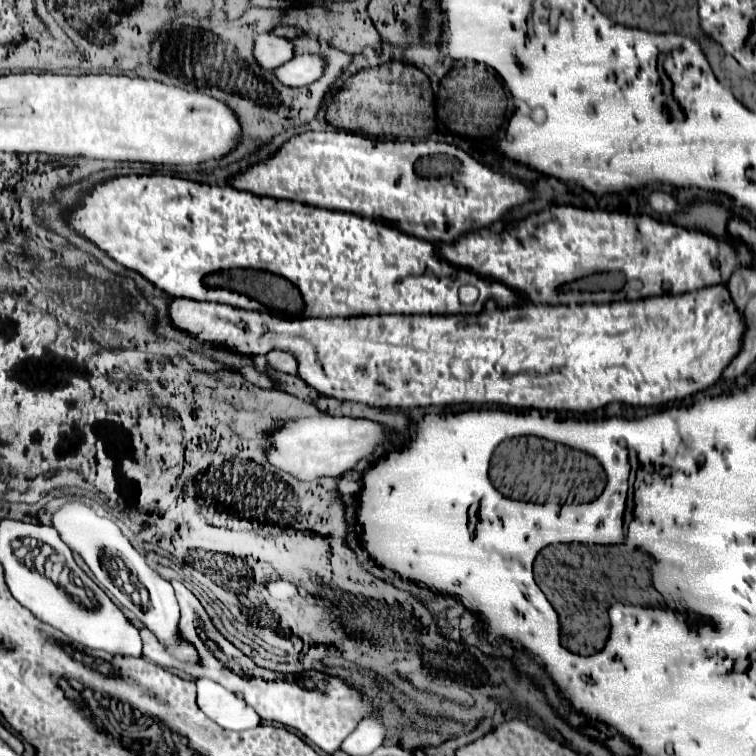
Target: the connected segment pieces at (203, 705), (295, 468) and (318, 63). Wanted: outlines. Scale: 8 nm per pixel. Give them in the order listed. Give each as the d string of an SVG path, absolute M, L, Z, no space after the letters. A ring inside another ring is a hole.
M199 678L195 684L199 708L225 730L251 730L261 724L257 712L221 684L209 678Z
M329 414L319 418L299 418L273 432L269 458L275 466L281 466L281 470L291 472L299 480L313 480L317 476L339 476L351 470L359 460L369 458L377 448L381 448L389 440L387 432L389 430L383 424L367 418Z
M299 56L299 62L297 58L293 58L291 62L283 64L281 68L275 70L275 76L287 84L287 86L305 86L305 84L311 84L315 80L319 80L325 72L325 60L321 56Z

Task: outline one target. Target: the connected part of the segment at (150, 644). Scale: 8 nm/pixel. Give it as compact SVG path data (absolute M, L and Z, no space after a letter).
M141 628L139 632L141 632L141 638L143 638L143 658L149 658L151 662L155 662L155 664L159 664L159 666L165 666L165 668L185 670L183 666L177 664L175 658L171 658L171 656L163 650L163 646L155 640L155 636L153 636L149 630Z

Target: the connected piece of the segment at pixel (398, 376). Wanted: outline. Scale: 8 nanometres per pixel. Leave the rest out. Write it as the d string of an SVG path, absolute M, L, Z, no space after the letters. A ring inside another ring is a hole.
M725 284L707 286L695 292L687 294L669 294L669 296L649 296L633 302L611 302L611 304L521 304L517 308L499 308L499 306L487 306L481 314L455 314L455 316L357 316L353 320L341 320L341 318L303 318L303 320L283 320L275 318L271 314L263 312L249 312L225 304L213 304L213 302L197 302L189 298L173 298L171 300L171 320L177 328L183 328L191 332L193 336L209 342L223 342L229 350L241 352L241 354L265 354L275 348L291 352L299 362L299 376L319 390L321 394L327 394L337 400L351 400L351 402L363 402L367 406L377 408L425 408L425 406L451 406L451 404L497 404L507 408L535 408L535 410L567 410L567 412L591 412L597 408L603 408L613 402L623 402L629 406L659 406L665 402L687 398L695 392L701 392L709 386L713 386L723 370L729 366L729 362L739 354L739 348L743 348L743 334L745 334L745 318L733 304L733 298L729 296L729 290ZM359 366L365 366L367 374L361 376L361 380L355 384L355 370Z

